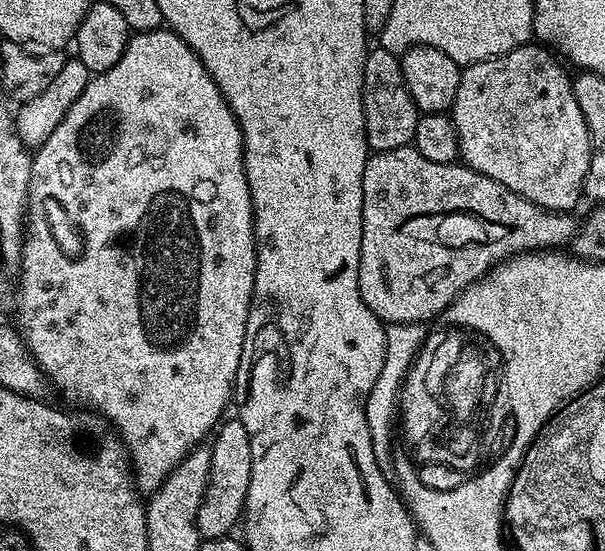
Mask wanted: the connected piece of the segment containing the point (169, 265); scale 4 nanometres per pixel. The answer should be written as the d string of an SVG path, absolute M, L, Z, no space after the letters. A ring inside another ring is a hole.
M162 27L162 28L155 28L155 29L154 29L154 30L153 30L153 31L152 31L152 32L136 32L136 33L134 33L134 35L132 35L132 36L131 36L131 37L130 37L130 39L128 39L128 41L127 41L127 45L126 45L126 46L125 46L125 50L124 50L124 51L123 51L123 56L122 56L122 58L120 58L120 60L118 60L118 61L117 61L117 63L115 63L115 65L113 65L113 67L111 67L111 68L110 68L110 69L109 69L109 70L105 70L105 71L104 71L104 72L97 72L97 73L94 73L94 75L92 75L92 78L91 78L91 81L89 81L89 83L88 83L88 84L87 84L87 85L86 85L86 86L85 86L85 90L81 90L81 98L77 98L77 102L73 102L73 106L69 106L69 114L65 114L65 118L61 118L61 126L57 126L57 130L53 130L53 134L49 134L49 138L48 138L48 139L47 139L47 140L46 140L46 142L44 142L44 143L43 143L43 144L40 144L40 145L38 145L38 148L37 148L37 151L36 151L36 152L35 152L35 153L34 153L34 156L33 156L33 159L32 159L32 161L31 161L31 194L30 194L30 197L29 197L29 212L30 212L30 215L31 215L31 216L32 216L32 217L33 217L33 220L34 220L34 216L35 216L35 229L33 229L33 230L32 230L32 232L31 232L31 229L30 229L30 232L29 232L29 235L28 235L28 236L27 236L27 237L26 237L26 240L25 240L25 241L24 241L24 244L23 244L23 270L22 270L22 273L21 273L21 283L20 283L20 286L19 286L19 295L18 295L18 297L17 297L17 313L18 313L18 312L19 312L19 324L20 324L20 325L19 325L19 324L18 324L18 327L19 327L19 328L20 328L20 329L21 329L21 335L22 335L22 337L23 337L23 343L24 343L24 344L26 344L26 345L27 345L27 348L28 348L28 350L30 350L30 352L31 352L31 354L32 354L32 356L34 356L34 357L35 357L35 363L36 363L36 364L38 364L38 365L39 365L39 369L40 369L40 370L42 370L42 371L43 371L43 374L44 374L44 377L46 377L46 379L47 379L47 380L48 380L48 381L51 381L51 380L55 380L55 384L56 384L56 386L57 386L57 387L59 387L59 388L64 388L64 390L65 390L65 391L67 391L67 392L68 392L68 394L69 394L69 395L71 395L71 396L76 396L76 398L77 398L77 399L79 399L79 400L84 400L84 402L85 402L85 403L87 403L87 404L92 404L92 406L93 406L93 407L95 407L95 408L96 408L96 410L97 410L97 411L99 411L99 412L104 412L104 414L103 414L103 413L99 413L99 414L102 414L102 415L103 415L103 416L104 416L104 417L106 417L106 419L107 419L107 420L108 420L108 421L110 421L110 420L109 420L109 419L111 419L111 420L112 420L112 422L113 422L113 423L115 423L115 424L116 424L116 426L117 426L117 427L119 427L119 429L117 429L117 430L118 430L118 433L119 433L119 434L120 434L120 437L121 437L121 439L122 439L122 441L123 441L123 443L124 443L124 444L125 444L125 445L127 445L127 449L128 449L128 453L129 453L129 458L130 458L130 461L131 461L131 462L132 462L132 465L133 465L133 468L134 468L134 472L133 472L133 476L134 476L134 479L135 479L135 481L136 481L136 485L137 485L137 486L138 486L138 487L139 487L139 488L140 488L140 489L141 489L141 490L142 490L142 491L145 491L145 492L152 492L152 491L155 491L155 490L156 490L156 489L158 489L158 488L159 488L159 486L160 486L160 484L161 484L161 482L162 482L162 481L163 481L163 480L164 480L164 479L165 479L165 477L167 477L167 476L168 476L168 474L169 474L169 473L170 473L170 472L171 472L171 471L172 471L172 469L174 469L174 468L175 468L175 467L176 467L176 465L178 465L178 464L179 464L179 463L180 463L180 461L182 461L182 460L183 460L183 459L184 459L184 457L186 457L186 456L187 456L187 455L188 455L188 453L190 453L190 452L191 452L191 450L192 450L192 449L194 449L194 448L195 448L195 446L196 446L196 445L198 445L198 444L200 444L200 443L202 443L202 442L203 442L203 441L204 441L204 440L205 440L205 439L206 439L206 437L207 437L207 436L205 436L205 435L207 435L207 434L208 434L208 432L209 432L209 429L211 429L211 428L212 428L212 427L213 427L213 426L214 426L214 425L215 425L215 424L216 424L216 422L217 422L217 420L218 420L218 419L219 419L219 418L220 418L220 416L221 416L221 412L222 412L222 410L223 410L223 408L224 408L224 406L225 406L225 402L226 402L226 401L227 401L227 403L228 403L228 402L229 402L229 401L230 401L230 398L231 398L231 393L232 393L232 390L233 390L233 387L234 387L234 385L235 385L235 378L236 378L236 372L237 372L237 366L239 366L239 365L240 365L240 358L241 358L241 350L242 350L242 349L243 349L243 346L244 346L244 342L245 342L245 326L246 326L246 325L247 325L247 319L248 319L248 318L249 318L249 310L250 310L250 309L251 309L251 295L252 295L252 294L253 294L253 282L254 282L254 281L255 281L255 267L256 267L256 266L257 266L257 258L256 258L256 257L255 257L255 211L254 211L254 210L253 210L253 206L252 206L252 205L251 205L251 195L250 195L250 194L249 194L249 182L248 182L248 181L247 181L247 171L246 171L246 170L245 170L245 166L244 166L244 165L243 165L243 131L242 131L242 130L241 130L241 129L239 129L239 119L237 119L237 118L236 118L236 117L235 117L235 115L234 115L234 114L233 114L233 110L232 110L232 109L231 109L231 108L230 108L230 107L229 107L229 105L228 105L228 104L227 104L227 100L226 100L226 98L225 98L225 97L224 97L224 96L223 96L223 95L222 95L222 94L221 94L221 90L220 90L220 89L219 89L219 87L218 87L218 86L217 86L217 82L213 82L213 78L212 78L212 77L211 77L211 76L210 76L210 74L209 74L209 73L207 73L207 71L206 71L206 70L205 70L205 66L204 66L204 65L203 65L203 63L202 63L202 62L201 62L201 61L199 61L199 55L198 55L198 54L197 54L197 53L196 53L196 52L194 52L194 51L193 51L193 50L192 50L192 49L191 49L191 48L190 48L190 47L189 47L189 46L188 46L188 45L187 45L187 43L186 43L186 42L184 42L184 40L183 40L183 39L181 39L181 38L180 38L180 36L179 36L179 35L178 35L178 34L176 34L176 32L172 32L172 31L170 31L170 30L168 30L168 29L167 29L167 28L166 28L166 27ZM63 215L67 215L67 220L68 220L68 222L69 222L69 223L71 223L71 224L72 224L72 226L73 226L73 227L75 227L75 228L76 228L76 230L77 230L77 231L79 231L79 236L80 236L80 238L81 238L81 239L83 239L83 240L84 240L84 242L83 242L83 244L79 244L79 245L77 245L77 246L76 246L76 248L75 248L75 252L70 252L70 250L69 250L69 249L67 249L67 248L66 248L66 246L65 246L65 245L63 245L63 244L59 244L59 224L58 224L58 222L57 222L57 221L55 221L55 220L59 220L59 219L61 219L61 218L62 218L62 216L63 216Z

